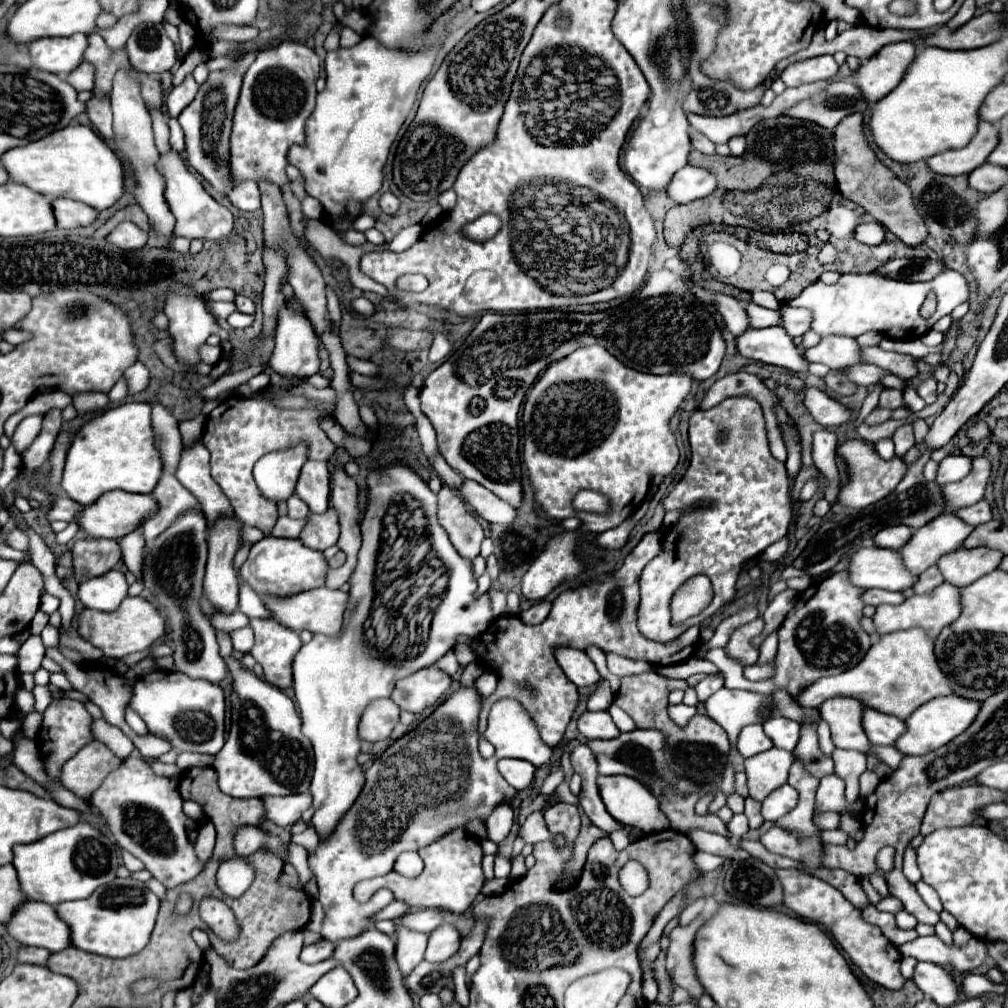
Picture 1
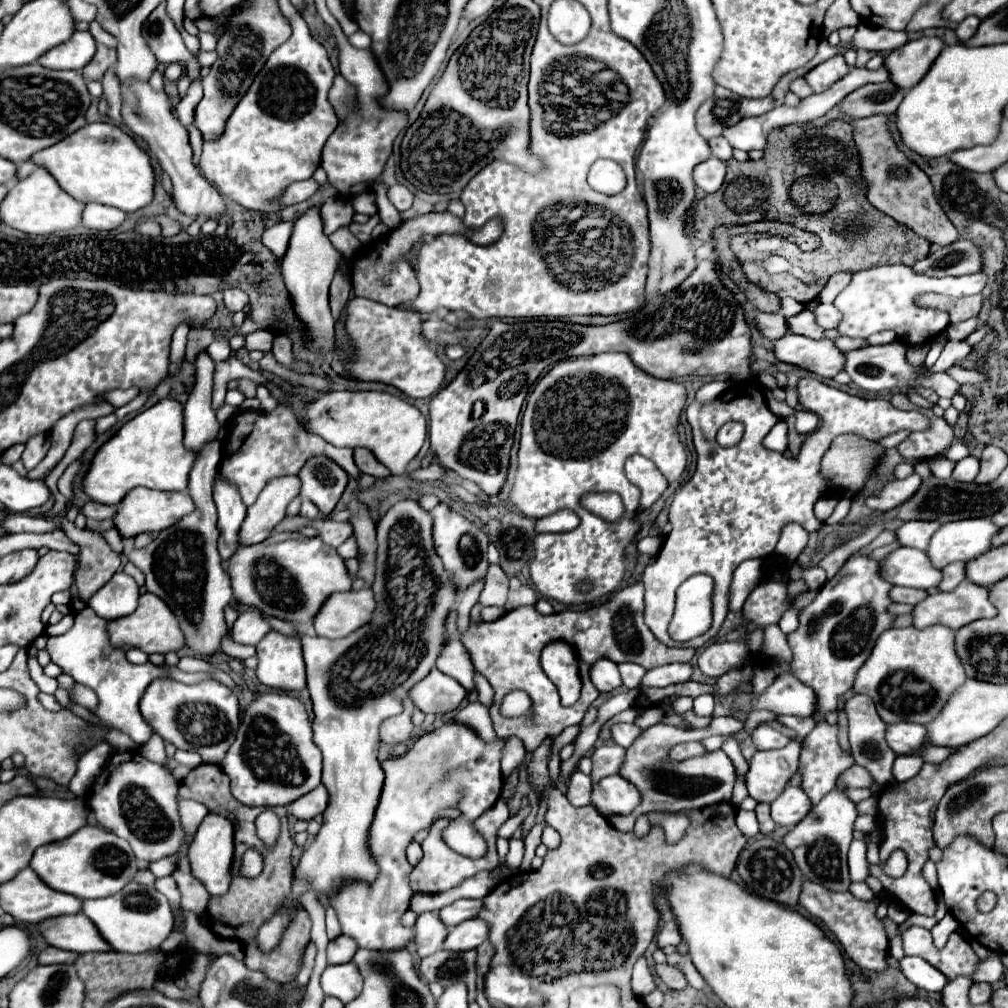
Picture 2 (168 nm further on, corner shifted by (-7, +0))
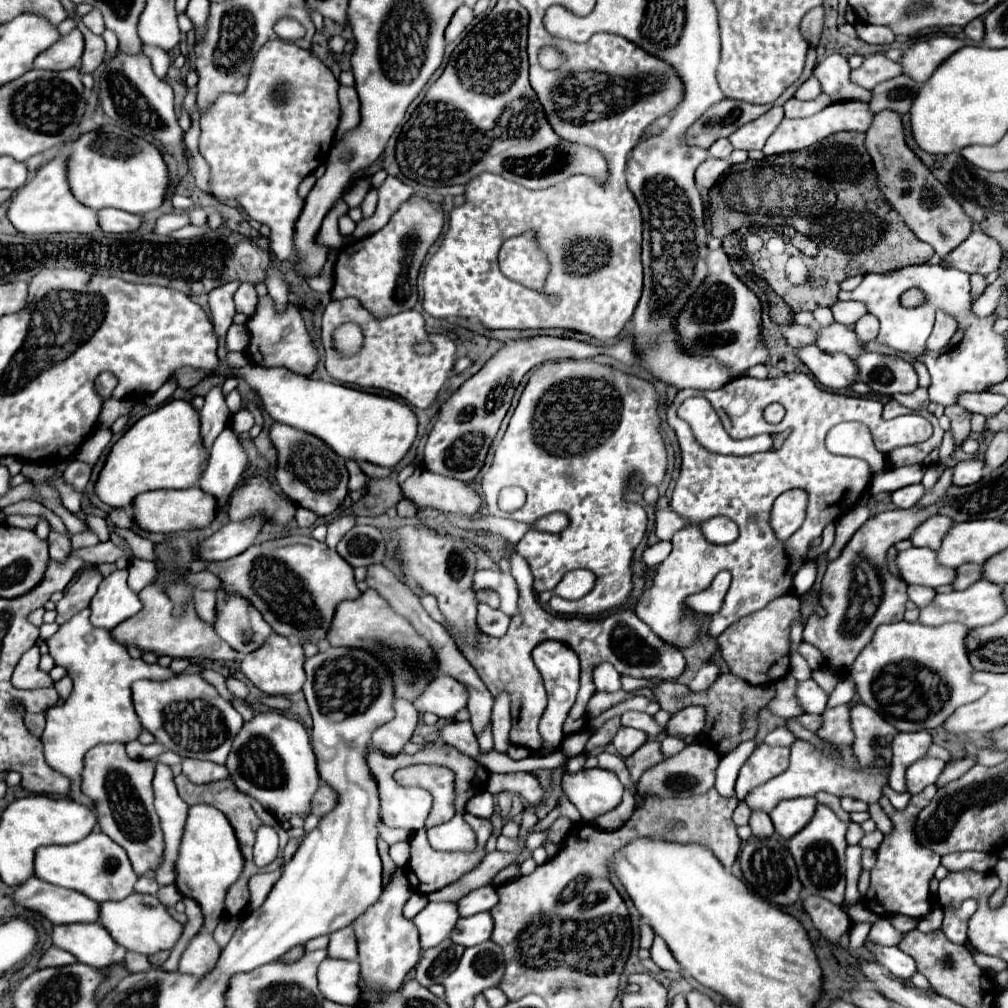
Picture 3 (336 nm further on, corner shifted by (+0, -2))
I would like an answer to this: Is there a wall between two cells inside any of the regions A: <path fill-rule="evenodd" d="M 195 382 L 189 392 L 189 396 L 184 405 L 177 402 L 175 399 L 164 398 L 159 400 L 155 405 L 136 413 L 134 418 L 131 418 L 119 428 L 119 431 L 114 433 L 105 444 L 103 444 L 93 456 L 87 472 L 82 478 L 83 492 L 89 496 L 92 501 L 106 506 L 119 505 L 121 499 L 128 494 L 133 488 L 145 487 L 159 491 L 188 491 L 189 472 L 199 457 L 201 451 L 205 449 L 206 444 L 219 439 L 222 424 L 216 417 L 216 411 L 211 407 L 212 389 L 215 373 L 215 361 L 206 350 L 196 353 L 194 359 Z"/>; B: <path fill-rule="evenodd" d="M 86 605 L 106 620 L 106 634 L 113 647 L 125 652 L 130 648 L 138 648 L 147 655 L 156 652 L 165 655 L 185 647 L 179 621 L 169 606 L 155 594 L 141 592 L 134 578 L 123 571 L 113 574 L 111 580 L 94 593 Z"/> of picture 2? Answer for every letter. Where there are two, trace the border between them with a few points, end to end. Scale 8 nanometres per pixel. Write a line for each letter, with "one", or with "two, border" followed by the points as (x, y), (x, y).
A: two, border (183, 405), (182, 443), (196, 456)
B: two, border (141, 592), (133, 611), (127, 615), (106, 620)

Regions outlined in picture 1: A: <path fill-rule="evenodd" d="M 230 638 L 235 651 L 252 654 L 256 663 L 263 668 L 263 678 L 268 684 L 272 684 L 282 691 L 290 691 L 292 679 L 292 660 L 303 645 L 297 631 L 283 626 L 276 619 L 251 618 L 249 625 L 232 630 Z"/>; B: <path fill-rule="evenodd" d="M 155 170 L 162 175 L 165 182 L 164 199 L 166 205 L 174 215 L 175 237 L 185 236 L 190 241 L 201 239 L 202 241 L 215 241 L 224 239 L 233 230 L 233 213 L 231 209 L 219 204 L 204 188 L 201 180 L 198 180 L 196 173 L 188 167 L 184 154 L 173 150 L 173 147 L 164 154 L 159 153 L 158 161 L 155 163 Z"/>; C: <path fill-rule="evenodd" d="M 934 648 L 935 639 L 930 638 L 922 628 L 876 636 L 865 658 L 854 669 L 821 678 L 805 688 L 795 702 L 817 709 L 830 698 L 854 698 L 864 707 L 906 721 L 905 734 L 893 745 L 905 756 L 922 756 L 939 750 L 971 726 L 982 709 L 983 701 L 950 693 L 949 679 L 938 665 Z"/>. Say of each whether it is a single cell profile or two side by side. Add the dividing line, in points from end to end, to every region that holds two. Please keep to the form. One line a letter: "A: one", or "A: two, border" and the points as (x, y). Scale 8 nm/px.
A: two, border (249, 624), (254, 639), (249, 651)
B: one
C: two, border (950, 694), (932, 697), (920, 705), (905, 720)

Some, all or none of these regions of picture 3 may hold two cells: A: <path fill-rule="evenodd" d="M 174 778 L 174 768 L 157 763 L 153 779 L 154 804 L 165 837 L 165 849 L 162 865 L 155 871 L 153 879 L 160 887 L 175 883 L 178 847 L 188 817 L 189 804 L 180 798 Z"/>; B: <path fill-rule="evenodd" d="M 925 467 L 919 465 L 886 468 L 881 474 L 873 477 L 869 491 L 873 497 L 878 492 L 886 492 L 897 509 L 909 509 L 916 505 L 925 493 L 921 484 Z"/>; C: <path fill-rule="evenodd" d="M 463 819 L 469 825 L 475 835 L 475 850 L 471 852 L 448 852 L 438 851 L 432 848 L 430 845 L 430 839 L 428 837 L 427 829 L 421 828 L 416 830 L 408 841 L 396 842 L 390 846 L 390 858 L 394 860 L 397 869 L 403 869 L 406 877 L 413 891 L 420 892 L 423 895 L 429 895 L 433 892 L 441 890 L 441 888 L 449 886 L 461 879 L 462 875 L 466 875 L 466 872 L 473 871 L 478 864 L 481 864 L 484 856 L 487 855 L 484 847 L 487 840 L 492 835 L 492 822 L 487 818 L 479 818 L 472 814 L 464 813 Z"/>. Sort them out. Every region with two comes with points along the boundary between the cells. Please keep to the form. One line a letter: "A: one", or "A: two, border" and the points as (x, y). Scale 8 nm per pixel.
A: one
B: two, border (920, 483), (911, 483), (899, 487), (889, 495)
C: two, border (409, 842), (409, 856), (404, 869)

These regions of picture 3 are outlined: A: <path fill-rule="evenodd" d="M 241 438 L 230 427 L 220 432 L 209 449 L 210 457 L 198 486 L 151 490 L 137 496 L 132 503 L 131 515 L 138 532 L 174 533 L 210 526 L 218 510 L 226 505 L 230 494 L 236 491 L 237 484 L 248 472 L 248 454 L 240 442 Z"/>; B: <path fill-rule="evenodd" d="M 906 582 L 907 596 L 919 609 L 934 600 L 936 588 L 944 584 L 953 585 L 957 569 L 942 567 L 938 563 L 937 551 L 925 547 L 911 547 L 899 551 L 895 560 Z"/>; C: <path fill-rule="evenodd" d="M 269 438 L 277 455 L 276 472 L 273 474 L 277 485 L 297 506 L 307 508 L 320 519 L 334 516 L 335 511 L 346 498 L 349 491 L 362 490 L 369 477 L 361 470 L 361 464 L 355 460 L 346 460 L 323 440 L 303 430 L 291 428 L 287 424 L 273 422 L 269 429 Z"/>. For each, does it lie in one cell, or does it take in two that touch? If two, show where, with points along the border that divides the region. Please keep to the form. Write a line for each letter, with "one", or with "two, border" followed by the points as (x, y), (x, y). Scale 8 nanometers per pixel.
A: two, border (197, 486), (213, 497), (218, 509)
B: two, border (907, 585), (919, 584), (933, 589)
C: two, border (347, 461), (347, 485), (349, 490)

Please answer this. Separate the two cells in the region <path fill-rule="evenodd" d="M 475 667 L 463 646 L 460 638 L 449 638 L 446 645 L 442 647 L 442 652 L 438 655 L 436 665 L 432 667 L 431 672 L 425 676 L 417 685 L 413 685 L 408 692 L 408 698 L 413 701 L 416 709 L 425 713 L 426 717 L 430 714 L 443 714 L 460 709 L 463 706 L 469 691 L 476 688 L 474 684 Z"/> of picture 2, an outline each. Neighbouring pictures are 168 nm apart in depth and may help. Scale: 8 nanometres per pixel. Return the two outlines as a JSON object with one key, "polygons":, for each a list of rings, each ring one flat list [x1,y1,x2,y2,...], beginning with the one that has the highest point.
{"polygons":[[[449,638,437,657,435,667,446,676,451,676,456,682,459,682,466,691,469,692,476,688,474,684,475,667,460,638]],[[435,666,417,685,413,685,408,692,408,698,413,701,416,709,430,714,443,714,460,709,463,706,468,691,451,676,446,676]]]}

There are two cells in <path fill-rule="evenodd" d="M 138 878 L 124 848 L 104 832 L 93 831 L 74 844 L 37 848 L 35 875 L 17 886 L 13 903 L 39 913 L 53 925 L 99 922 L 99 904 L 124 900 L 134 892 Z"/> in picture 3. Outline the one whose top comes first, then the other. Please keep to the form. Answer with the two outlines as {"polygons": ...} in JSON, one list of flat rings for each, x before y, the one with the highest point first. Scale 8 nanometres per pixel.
{"polygons":[[[93,831,74,844,37,848,35,875,48,884,80,892,99,904,124,900,134,892,134,886,139,878,134,873,132,863,124,848,101,831]],[[32,875,27,882,17,886,17,890,13,895,13,903,18,907,39,913,53,925,67,925,71,922,99,922,98,902,80,892,71,890,71,888,48,884,36,875]]]}

